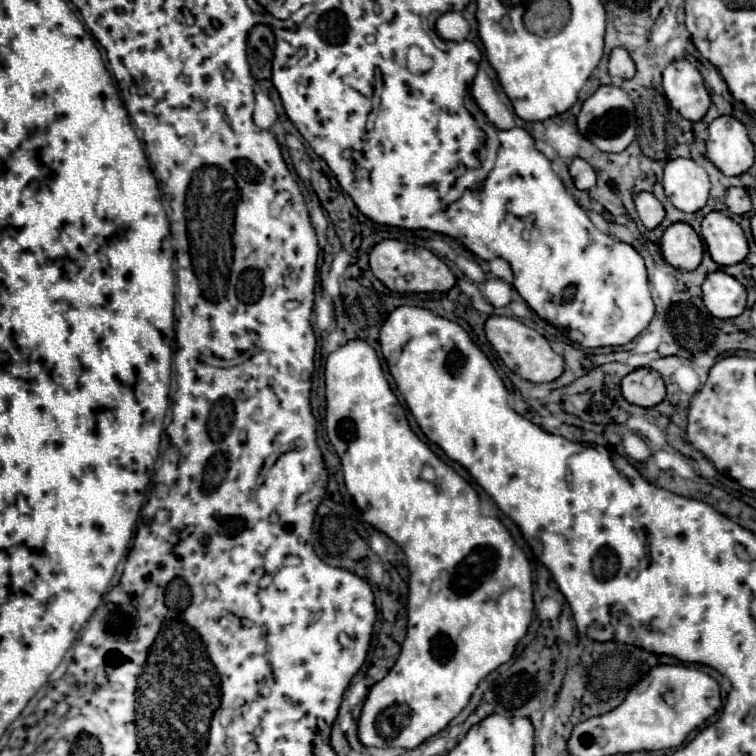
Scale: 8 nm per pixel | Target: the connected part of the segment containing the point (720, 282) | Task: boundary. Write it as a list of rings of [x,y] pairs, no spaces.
[[[717,270],[707,276],[703,284],[703,302],[717,318],[735,318],[747,306],[747,290],[735,278]]]

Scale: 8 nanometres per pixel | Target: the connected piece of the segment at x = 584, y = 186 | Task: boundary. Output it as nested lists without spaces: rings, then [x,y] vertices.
[[[573,158],[571,166],[569,166],[569,172],[571,172],[571,176],[575,180],[575,186],[579,190],[589,190],[589,188],[595,186],[595,178],[597,178],[595,170],[583,158]]]

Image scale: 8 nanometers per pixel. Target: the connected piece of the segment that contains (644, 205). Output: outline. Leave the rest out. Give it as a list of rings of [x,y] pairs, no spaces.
[[[641,192],[635,198],[635,206],[637,206],[639,218],[645,224],[645,228],[657,228],[665,218],[663,204],[651,192]]]

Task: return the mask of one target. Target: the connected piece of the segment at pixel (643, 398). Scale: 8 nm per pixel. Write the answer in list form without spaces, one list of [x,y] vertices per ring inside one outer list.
[[[639,368],[623,378],[621,392],[627,398],[627,402],[651,408],[665,398],[665,384],[659,372],[651,368]]]

